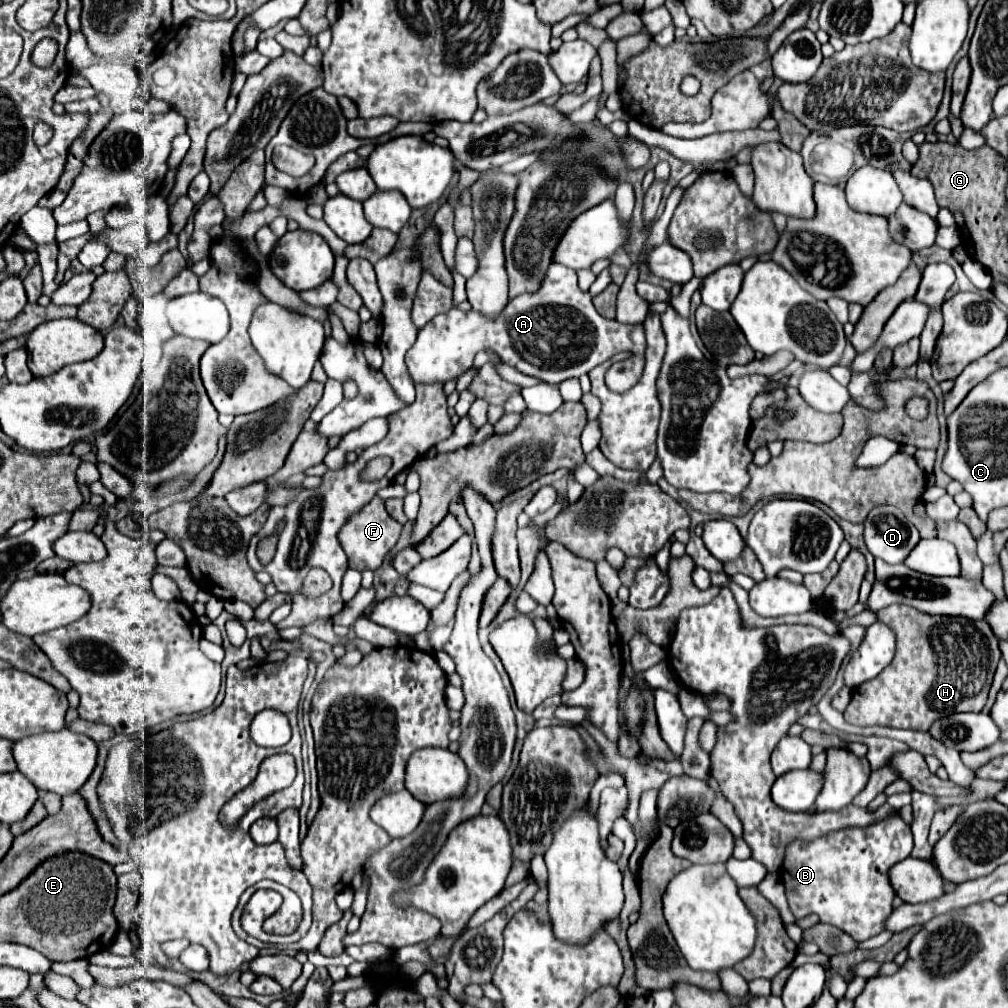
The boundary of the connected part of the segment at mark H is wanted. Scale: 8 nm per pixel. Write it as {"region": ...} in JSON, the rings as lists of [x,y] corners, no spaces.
{"region":[[[891,605],[875,613],[879,623],[885,623],[893,629],[897,637],[897,653],[893,661],[871,681],[855,687],[851,691],[851,703],[845,709],[845,721],[861,727],[883,725],[883,727],[899,727],[899,729],[915,729],[929,731],[933,721],[949,717],[953,713],[965,711],[981,711],[987,693],[993,681],[995,667],[999,663],[999,647],[997,637],[991,631],[987,621],[971,621],[965,617],[947,617],[947,615],[929,615],[917,611],[909,605]]]}

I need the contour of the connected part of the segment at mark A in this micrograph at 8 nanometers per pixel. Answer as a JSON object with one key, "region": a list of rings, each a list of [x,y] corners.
{"region":[[[551,263],[541,289],[533,295],[525,293],[511,299],[495,321],[487,321],[475,311],[463,313],[457,307],[433,317],[431,323],[419,329],[417,341],[407,351],[405,363],[413,383],[443,385],[469,371],[475,353],[483,347],[493,349],[499,357],[503,357],[503,363],[525,375],[543,379],[547,383],[561,383],[565,379],[589,373],[593,367],[619,351],[643,353],[645,335],[643,325],[621,325],[617,321],[603,319],[595,311],[591,295],[577,287],[577,271]]]}

